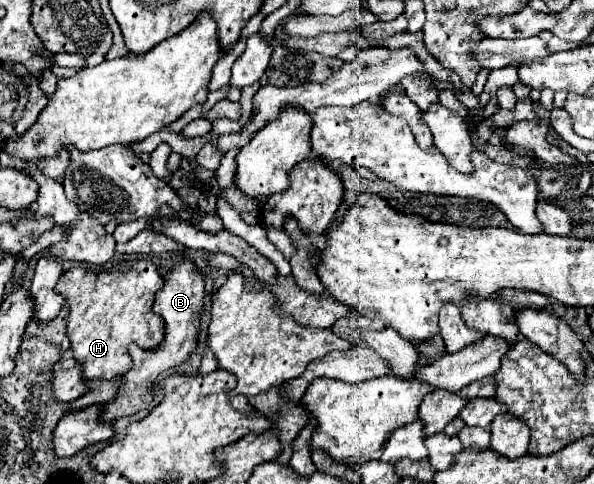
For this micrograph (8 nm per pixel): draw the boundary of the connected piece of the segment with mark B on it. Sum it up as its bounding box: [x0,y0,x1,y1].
[104,258,204,422]

